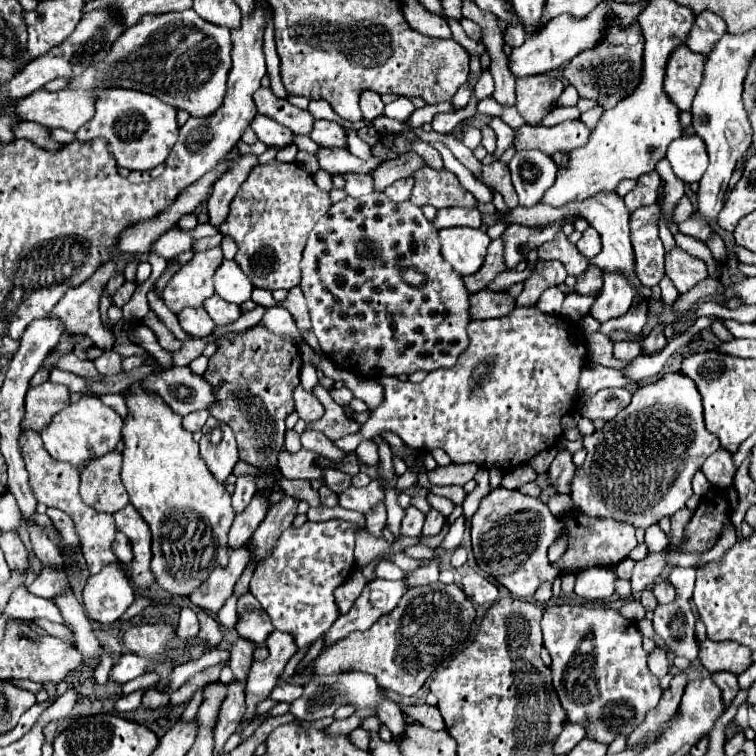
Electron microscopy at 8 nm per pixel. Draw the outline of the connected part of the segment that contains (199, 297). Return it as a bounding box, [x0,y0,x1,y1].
[164,248,222,312]

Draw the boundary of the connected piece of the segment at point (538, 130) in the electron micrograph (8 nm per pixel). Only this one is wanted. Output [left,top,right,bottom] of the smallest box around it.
[514,118,590,154]

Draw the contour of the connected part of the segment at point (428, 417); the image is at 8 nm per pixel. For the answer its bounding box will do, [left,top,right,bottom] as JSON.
[334,306,588,470]

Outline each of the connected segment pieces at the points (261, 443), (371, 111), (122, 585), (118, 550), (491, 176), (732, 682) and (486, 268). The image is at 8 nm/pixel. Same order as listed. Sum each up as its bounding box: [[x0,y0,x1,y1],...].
[[204,324,302,508],[360,92,384,120],[84,564,134,624],[114,532,134,564],[482,164,518,208],[712,672,740,708],[464,238,506,294]]

